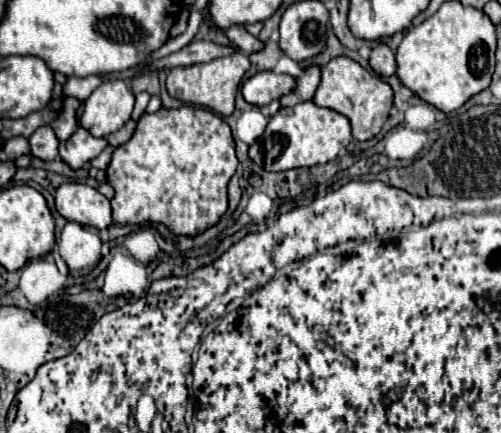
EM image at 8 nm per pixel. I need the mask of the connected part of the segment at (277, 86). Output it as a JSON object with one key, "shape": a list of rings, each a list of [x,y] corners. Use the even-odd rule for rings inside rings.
{"shape":[[[259,71],[257,75],[249,77],[243,83],[243,99],[251,105],[263,107],[269,105],[273,99],[281,99],[283,95],[291,93],[295,87],[295,79],[291,75],[277,75],[273,71]]]}

